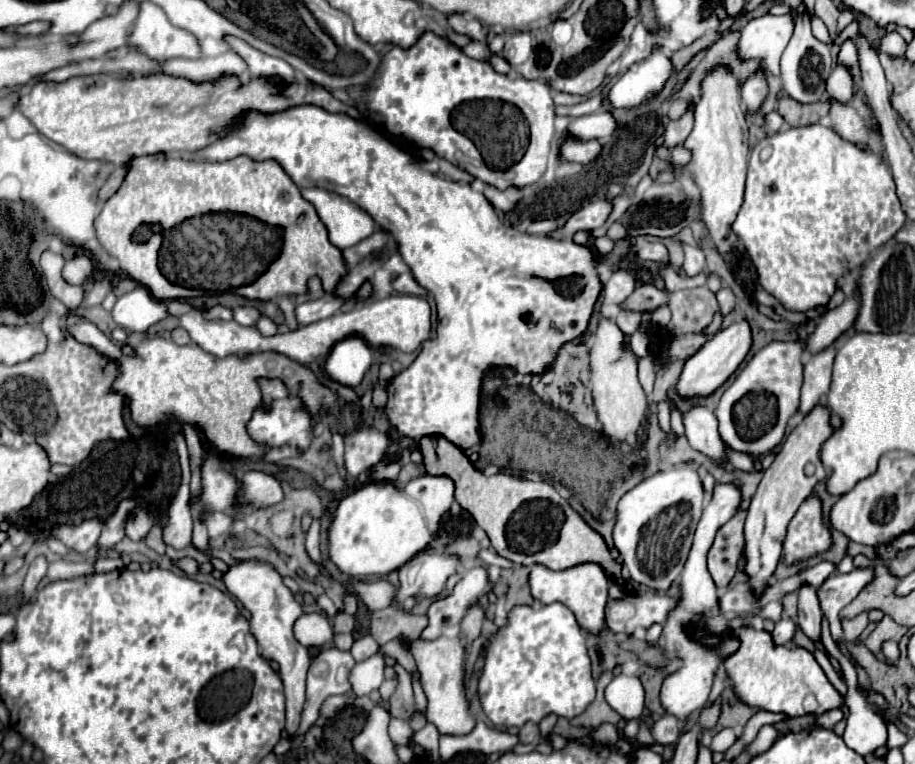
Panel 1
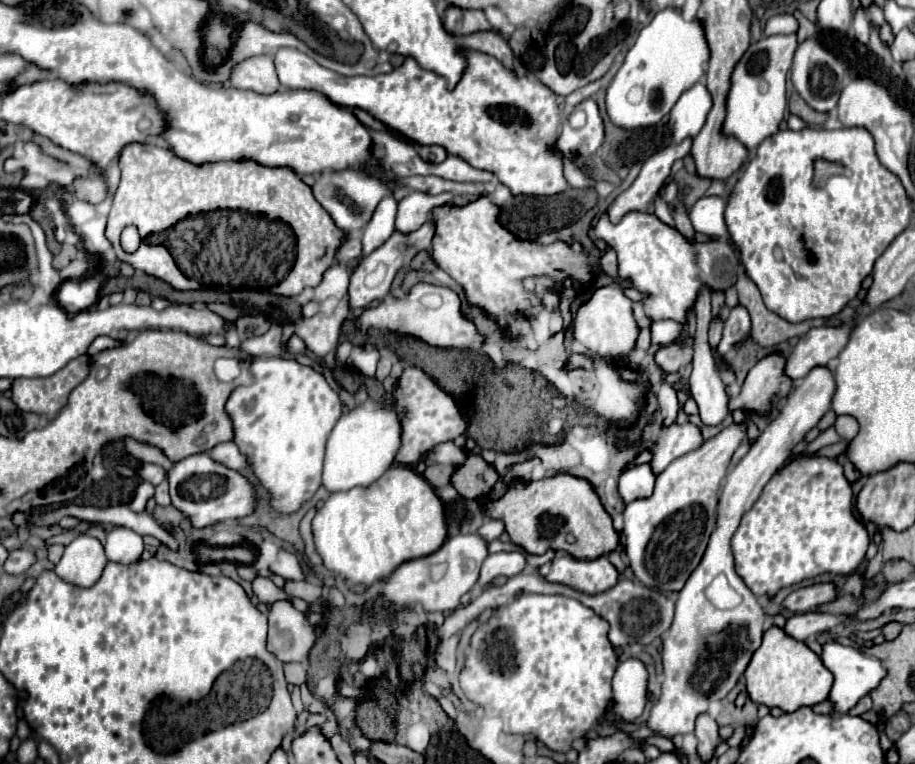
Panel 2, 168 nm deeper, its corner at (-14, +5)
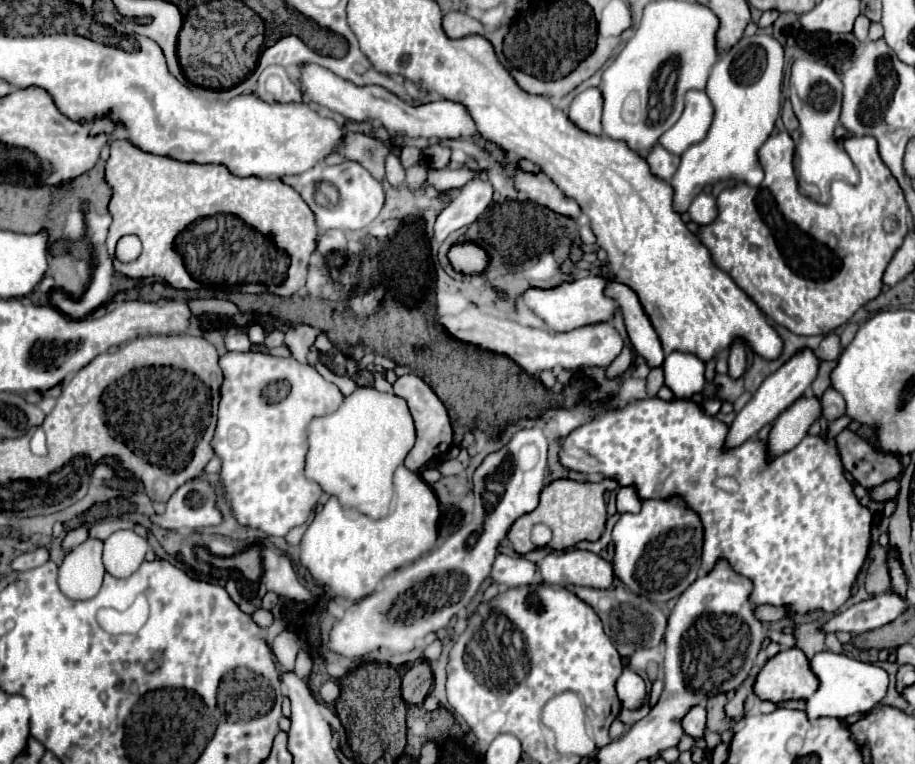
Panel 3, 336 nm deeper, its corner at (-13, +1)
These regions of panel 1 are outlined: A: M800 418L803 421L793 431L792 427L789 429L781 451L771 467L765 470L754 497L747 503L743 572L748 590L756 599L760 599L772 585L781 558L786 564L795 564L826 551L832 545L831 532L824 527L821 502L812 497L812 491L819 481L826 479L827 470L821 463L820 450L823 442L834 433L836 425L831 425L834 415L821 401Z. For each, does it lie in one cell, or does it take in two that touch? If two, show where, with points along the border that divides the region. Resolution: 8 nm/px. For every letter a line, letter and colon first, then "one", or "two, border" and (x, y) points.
A: two, border (811, 496), (798, 507), (788, 522), (786, 534), (782, 542), (782, 557)

